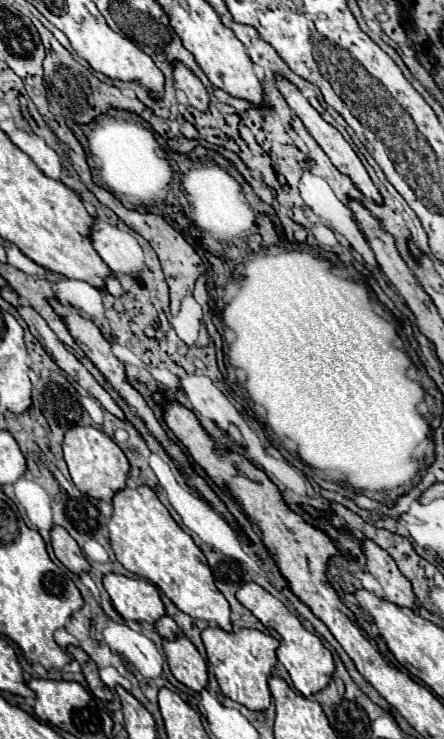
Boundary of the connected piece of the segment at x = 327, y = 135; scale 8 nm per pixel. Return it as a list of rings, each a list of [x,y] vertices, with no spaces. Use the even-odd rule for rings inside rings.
[[[280,77],[280,93],[284,93],[284,99],[288,101],[290,109],[302,119],[304,127],[310,131],[310,135],[316,139],[316,143],[324,149],[324,153],[330,157],[330,161],[338,167],[338,171],[342,171],[344,175],[348,175],[348,177],[356,183],[356,187],[358,187],[366,197],[370,197],[370,199],[374,199],[376,203],[380,203],[382,197],[380,197],[378,189],[374,187],[374,183],[372,183],[372,179],[368,177],[368,173],[366,173],[362,161],[360,161],[358,155],[352,151],[352,147],[348,145],[348,141],[340,135],[340,131],[338,131],[336,127],[332,127],[330,123],[326,123],[326,121],[320,117],[320,113],[310,105],[310,101],[300,93],[300,89],[296,89],[296,85],[288,85],[288,81],[284,81],[284,77]]]

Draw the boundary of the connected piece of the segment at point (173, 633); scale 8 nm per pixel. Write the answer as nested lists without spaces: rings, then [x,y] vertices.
[[[168,615],[166,617],[162,617],[162,619],[158,619],[156,621],[156,631],[164,637],[164,639],[168,639],[168,641],[174,641],[178,635],[180,635],[180,627],[174,623],[174,619],[170,619]]]

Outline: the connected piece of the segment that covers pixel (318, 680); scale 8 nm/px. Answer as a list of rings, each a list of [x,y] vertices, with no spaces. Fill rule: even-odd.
[[[244,583],[238,593],[236,593],[238,601],[250,609],[262,623],[264,627],[280,641],[280,647],[276,651],[278,661],[286,667],[286,671],[292,677],[294,687],[304,695],[314,695],[316,691],[324,689],[324,685],[328,685],[328,681],[332,681],[332,673],[334,673],[334,657],[330,653],[330,649],[326,649],[320,641],[318,635],[314,635],[312,631],[308,631],[300,619],[286,609],[286,605],[282,601],[278,601],[276,597],[272,597],[266,589],[262,589],[256,583]]]

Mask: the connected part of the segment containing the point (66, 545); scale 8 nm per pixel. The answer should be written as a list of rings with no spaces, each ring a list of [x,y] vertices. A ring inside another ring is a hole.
[[[60,525],[52,527],[50,543],[52,543],[54,555],[72,573],[80,573],[80,571],[88,571],[90,569],[90,565],[88,565],[88,561],[86,561],[86,557],[82,553],[82,549],[80,549],[80,545],[68,535],[68,531],[64,527],[60,527]]]

